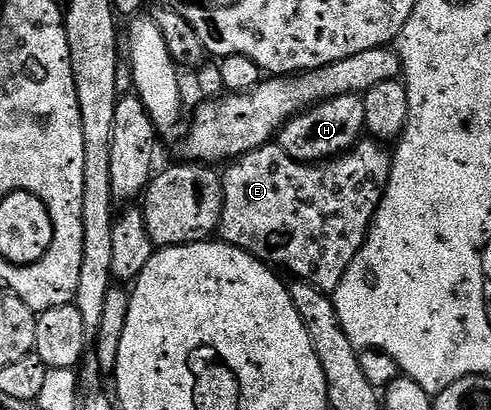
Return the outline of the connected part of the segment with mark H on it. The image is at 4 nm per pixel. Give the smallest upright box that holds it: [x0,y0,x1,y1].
[277,96,365,164]

